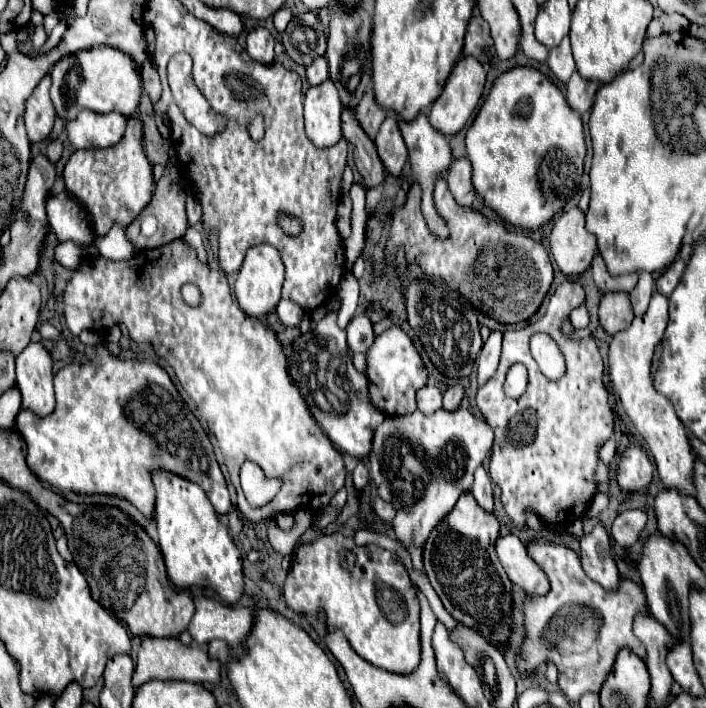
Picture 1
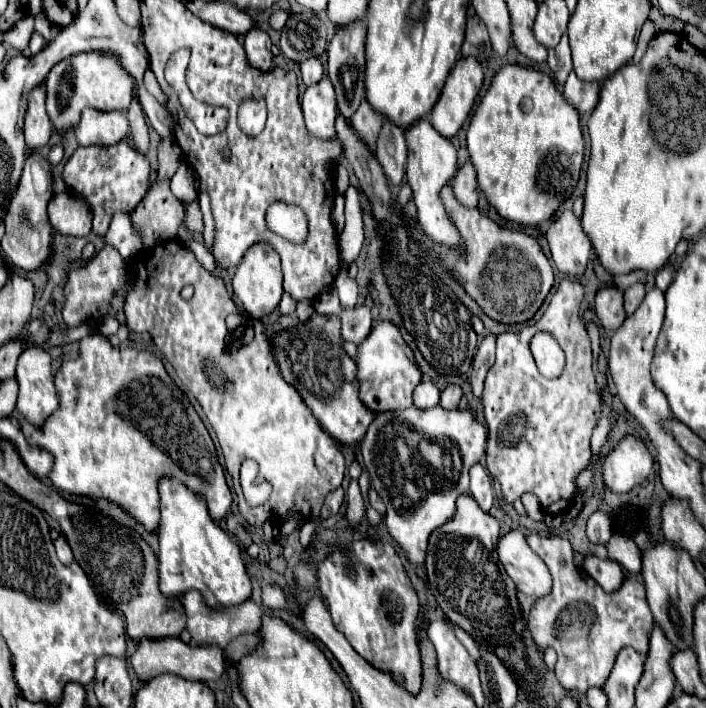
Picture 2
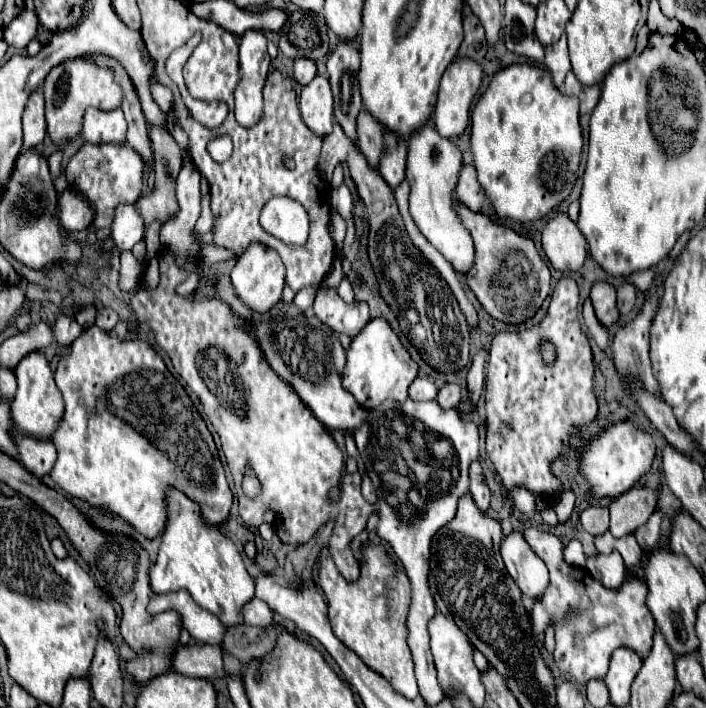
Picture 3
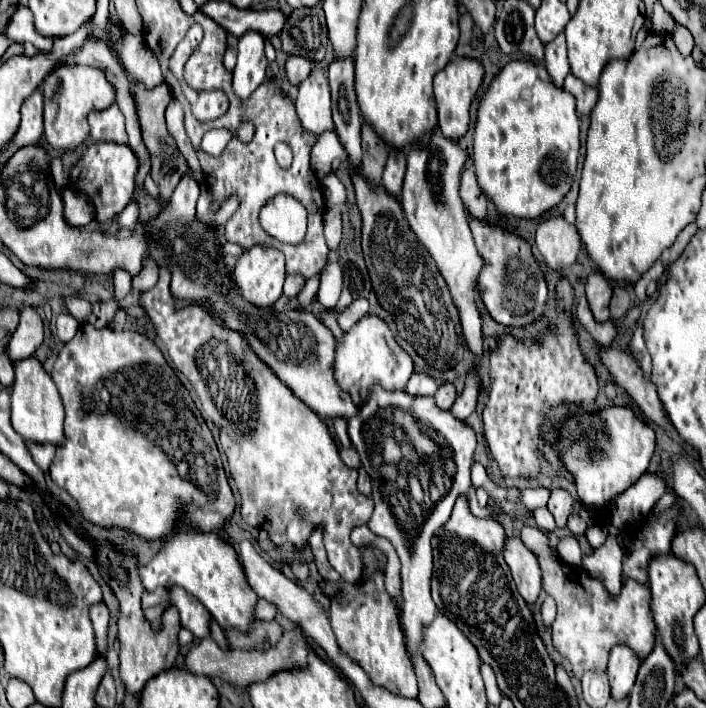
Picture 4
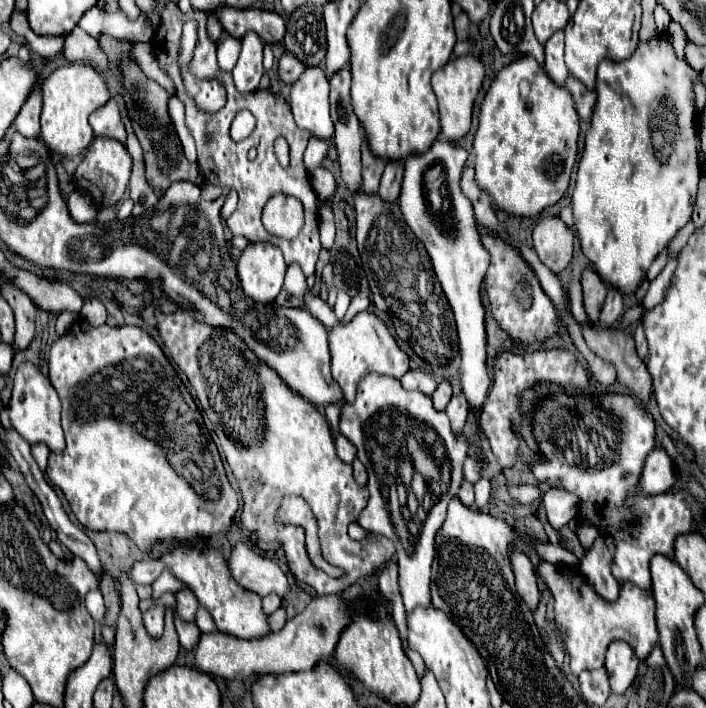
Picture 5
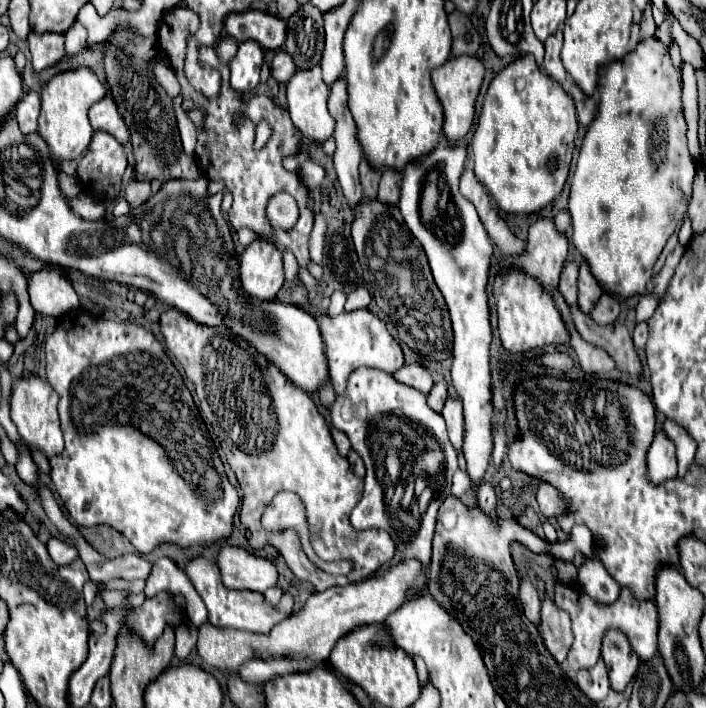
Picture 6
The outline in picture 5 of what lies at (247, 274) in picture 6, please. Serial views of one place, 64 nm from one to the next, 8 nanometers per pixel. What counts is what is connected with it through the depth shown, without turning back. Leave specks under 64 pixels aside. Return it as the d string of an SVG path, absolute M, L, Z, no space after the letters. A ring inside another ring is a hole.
M252 242L238 258L238 278L246 296L270 304L282 290L286 262L274 244Z

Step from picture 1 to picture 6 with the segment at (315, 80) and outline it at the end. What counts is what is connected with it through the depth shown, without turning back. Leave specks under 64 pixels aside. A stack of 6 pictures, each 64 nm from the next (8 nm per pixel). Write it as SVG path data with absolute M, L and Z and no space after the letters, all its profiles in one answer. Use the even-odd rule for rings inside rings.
M278 50L270 62L270 76L274 76L276 82L286 82L294 72L296 66L292 64L292 58L284 50Z

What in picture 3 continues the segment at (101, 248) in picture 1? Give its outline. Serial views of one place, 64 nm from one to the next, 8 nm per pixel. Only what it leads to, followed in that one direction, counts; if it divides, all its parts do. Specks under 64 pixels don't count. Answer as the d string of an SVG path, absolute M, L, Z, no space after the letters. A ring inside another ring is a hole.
M134 204L120 206L112 222L112 240L120 252L130 250L144 236L144 220Z

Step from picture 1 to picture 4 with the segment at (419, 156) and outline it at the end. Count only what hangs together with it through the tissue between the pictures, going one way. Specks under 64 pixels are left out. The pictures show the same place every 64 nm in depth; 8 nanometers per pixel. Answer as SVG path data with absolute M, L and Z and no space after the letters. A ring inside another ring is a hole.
M438 130L432 134L428 148L412 146L408 152L408 166L406 178L402 186L402 210L404 216L418 236L418 240L428 248L430 256L434 258L438 272L444 276L450 296L458 308L462 334L468 350L476 356L476 364L482 358L482 318L474 300L478 274L484 268L484 258L480 256L470 224L468 224L468 210L458 194L460 188L460 174L466 162L466 152L452 140L444 138Z

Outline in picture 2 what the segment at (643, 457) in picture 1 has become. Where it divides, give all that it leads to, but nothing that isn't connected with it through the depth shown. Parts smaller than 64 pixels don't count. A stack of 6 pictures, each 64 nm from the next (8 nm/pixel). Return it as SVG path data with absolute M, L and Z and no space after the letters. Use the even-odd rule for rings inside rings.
M626 434L620 442L616 442L598 464L604 486L610 492L630 492L650 476L650 468L652 452L640 438L632 434Z

